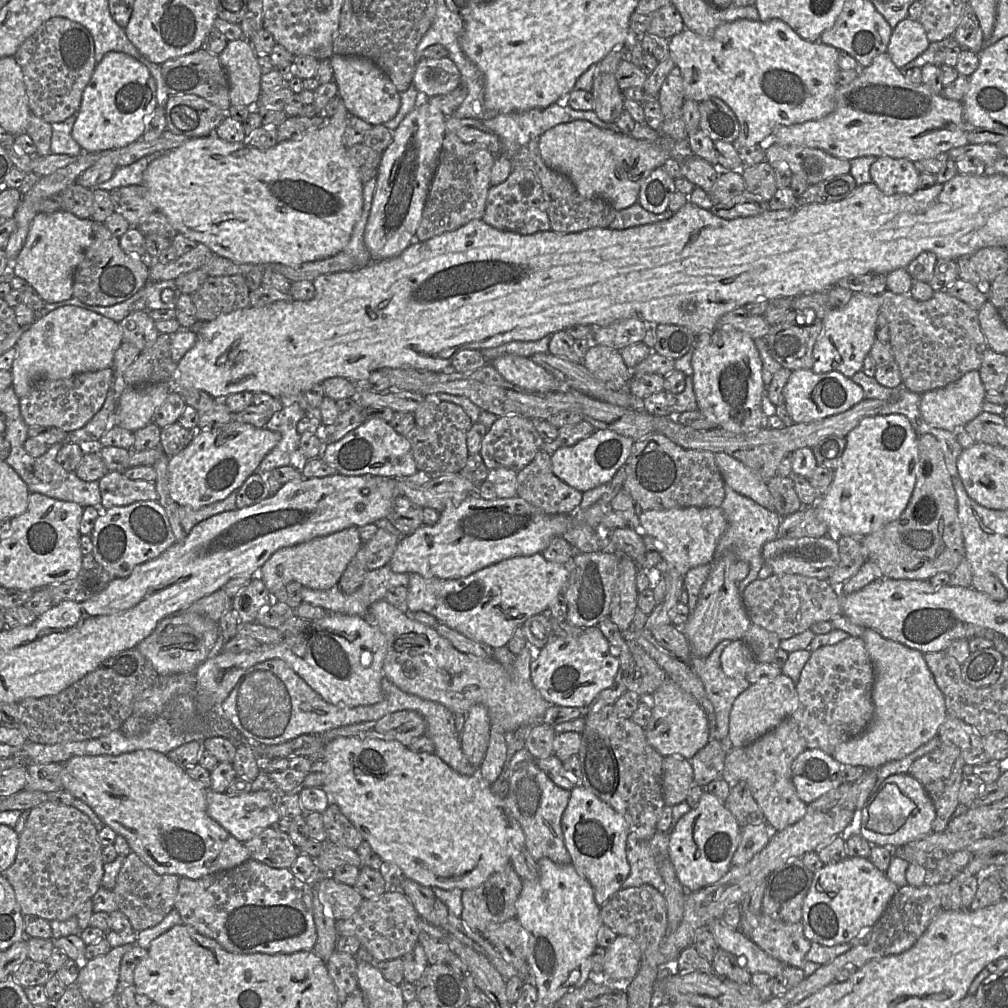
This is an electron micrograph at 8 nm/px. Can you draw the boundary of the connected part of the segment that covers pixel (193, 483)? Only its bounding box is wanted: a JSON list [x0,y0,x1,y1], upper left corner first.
[168,420,280,510]

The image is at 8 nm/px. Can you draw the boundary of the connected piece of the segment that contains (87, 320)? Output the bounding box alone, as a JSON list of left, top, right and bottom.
[10,305,122,399]

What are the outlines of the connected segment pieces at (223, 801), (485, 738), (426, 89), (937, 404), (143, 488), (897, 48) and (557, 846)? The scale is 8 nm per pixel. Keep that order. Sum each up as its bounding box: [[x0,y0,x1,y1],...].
[[206,790,281,843],[461,704,490,768],[412,56,461,97],[920,370,986,433],[99,472,158,508],[886,17,929,68],[502,748,571,864]]

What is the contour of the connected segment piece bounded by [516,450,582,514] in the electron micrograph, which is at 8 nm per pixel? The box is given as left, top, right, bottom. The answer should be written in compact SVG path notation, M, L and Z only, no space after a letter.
M540 450L534 459L517 473L517 496L547 514L570 514L578 510L582 492L569 486L552 472L551 455Z

